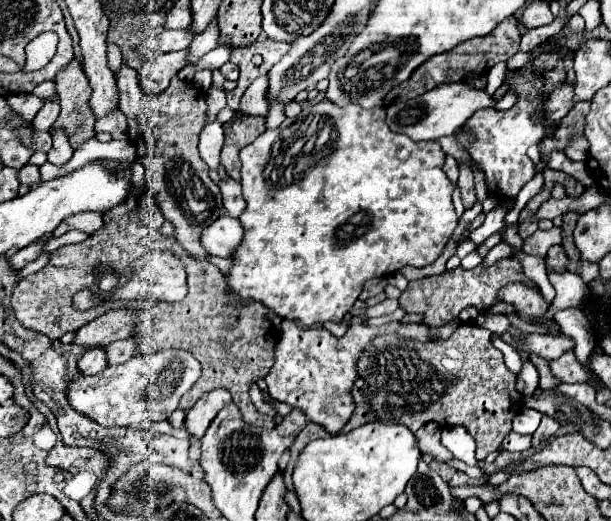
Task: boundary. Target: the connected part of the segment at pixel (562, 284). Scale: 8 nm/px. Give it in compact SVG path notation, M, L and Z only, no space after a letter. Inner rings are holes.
M550 272L548 274L552 286L556 288L556 296L552 300L552 306L550 306L538 321L548 320L554 317L556 312L560 310L566 310L570 306L578 306L582 308L590 296L590 290L588 290L588 284L578 276L578 274L572 274L572 272L564 272L564 274L556 274L556 272Z

